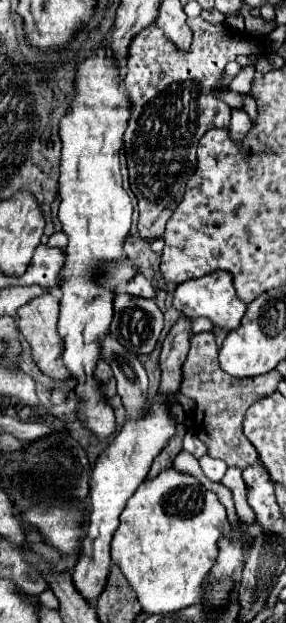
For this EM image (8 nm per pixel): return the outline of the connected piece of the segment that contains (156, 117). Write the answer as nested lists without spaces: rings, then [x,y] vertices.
[[[202,17],[188,19],[194,33],[192,49],[182,55],[164,39],[156,25],[138,33],[130,45],[128,75],[124,79],[130,99],[130,121],[124,133],[124,147],[130,171],[130,187],[138,199],[138,231],[144,241],[154,241],[164,235],[164,225],[184,197],[186,181],[194,171],[194,151],[198,139],[212,127],[228,127],[230,107],[224,101],[206,97],[218,85],[226,63],[236,55],[250,55],[256,41],[240,41],[230,37],[224,23],[210,25]]]

